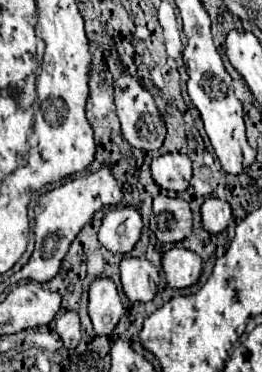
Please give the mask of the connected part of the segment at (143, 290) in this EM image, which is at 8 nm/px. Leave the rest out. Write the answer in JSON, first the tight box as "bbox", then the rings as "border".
{"bbox":[121,257,159,303],"border":[[[123,257],[121,261],[121,285],[129,301],[147,303],[153,301],[159,285],[159,273],[145,257]]]}

